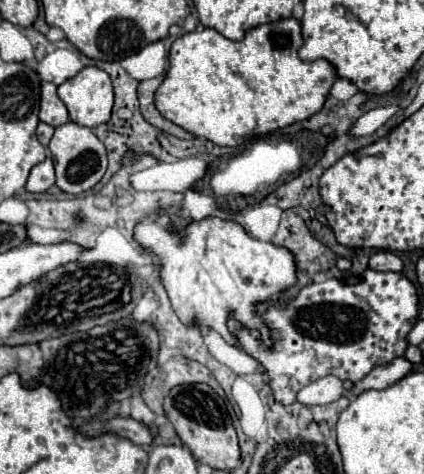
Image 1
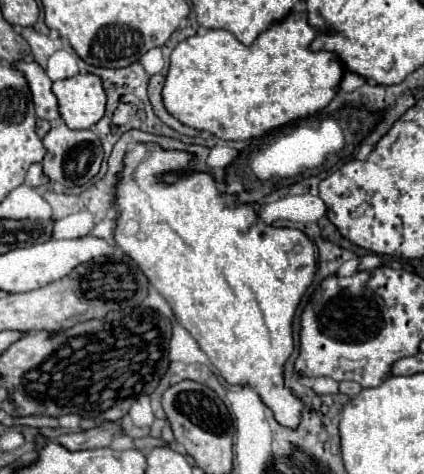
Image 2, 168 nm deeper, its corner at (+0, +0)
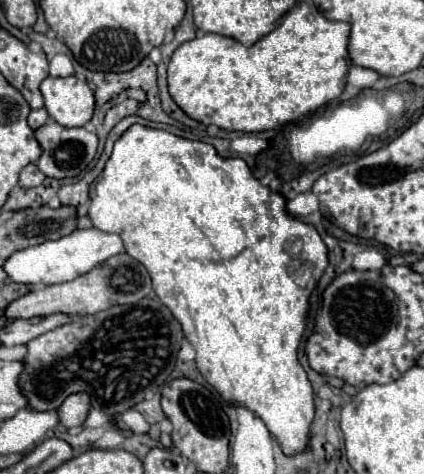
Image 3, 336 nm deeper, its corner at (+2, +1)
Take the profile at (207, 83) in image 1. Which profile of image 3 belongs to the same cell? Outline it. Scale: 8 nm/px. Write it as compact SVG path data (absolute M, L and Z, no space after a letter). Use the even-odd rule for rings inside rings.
M300 2L276 30L250 48L220 34L204 34L178 46L168 64L168 90L174 102L202 124L238 132L280 128L342 94L348 42L348 22L330 22L314 4Z

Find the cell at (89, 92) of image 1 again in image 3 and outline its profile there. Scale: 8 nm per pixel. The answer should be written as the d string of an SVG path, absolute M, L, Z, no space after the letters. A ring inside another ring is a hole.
M48 76L40 84L44 98L44 108L50 118L64 128L84 126L94 112L94 92L88 82L78 80L76 76L52 78Z

